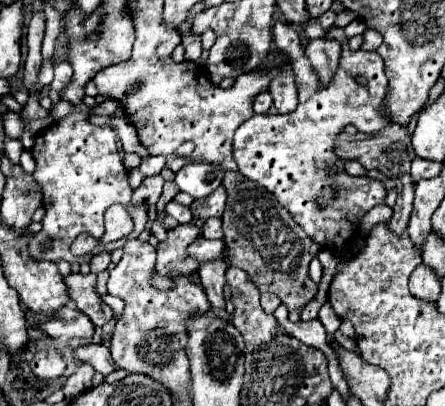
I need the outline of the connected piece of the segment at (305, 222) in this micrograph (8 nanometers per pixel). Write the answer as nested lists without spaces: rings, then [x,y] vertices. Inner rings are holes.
[[[275,20],[273,26],[273,40],[275,46],[281,52],[287,52],[287,56],[291,58],[291,66],[295,72],[295,84],[297,84],[297,94],[299,94],[299,104],[293,112],[289,114],[255,114],[251,116],[243,126],[237,128],[235,132],[235,140],[233,140],[233,158],[239,166],[239,172],[245,178],[251,178],[253,182],[257,182],[259,186],[267,188],[283,208],[287,208],[295,222],[305,230],[305,234],[317,242],[321,248],[339,252],[347,246],[347,242],[353,240],[353,236],[359,232],[359,222],[361,218],[375,206],[385,204],[385,196],[387,190],[383,186],[383,182],[373,180],[369,176],[349,176],[345,170],[345,160],[337,158],[333,144],[335,138],[343,132],[343,128],[347,124],[355,124],[359,132],[365,134],[377,134],[381,128],[385,128],[385,124],[391,122],[391,118],[383,112],[385,106],[385,94],[389,92],[389,84],[385,78],[385,70],[383,70],[383,60],[377,52],[365,52],[365,50],[357,50],[351,52],[347,46],[347,36],[343,34],[343,28],[331,26],[327,30],[329,40],[337,40],[341,44],[341,60],[339,60],[339,68],[333,76],[333,82],[329,86],[321,86],[317,82],[317,76],[311,70],[309,60],[303,56],[301,52],[301,44],[297,38],[297,32],[285,22],[285,20]],[[359,78],[365,78],[367,84],[361,84]]]

